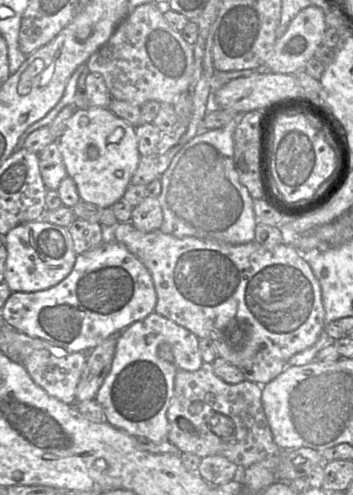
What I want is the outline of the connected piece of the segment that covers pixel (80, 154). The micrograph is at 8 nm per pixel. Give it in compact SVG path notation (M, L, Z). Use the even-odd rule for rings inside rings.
M108 108L75 110L58 139L58 147L67 176L75 182L81 200L98 208L111 208L122 199L141 157L135 131L134 126Z

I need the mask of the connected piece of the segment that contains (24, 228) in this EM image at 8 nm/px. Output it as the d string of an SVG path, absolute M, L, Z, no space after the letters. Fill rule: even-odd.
M44 219L12 228L3 236L3 244L7 251L4 282L12 292L37 292L57 285L71 273L77 257L68 228Z

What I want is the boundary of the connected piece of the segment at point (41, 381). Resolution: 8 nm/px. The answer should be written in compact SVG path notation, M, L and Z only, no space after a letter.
M6 323L2 326L2 334L6 342L19 356L19 363L28 372L31 379L50 396L65 404L76 403L76 388L86 364L86 355L82 352L68 353L43 339L30 337Z

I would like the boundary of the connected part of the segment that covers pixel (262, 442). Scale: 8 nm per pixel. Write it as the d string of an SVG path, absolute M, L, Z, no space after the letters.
M203 362L200 369L194 372L188 372L185 370L178 370L174 380L174 395L171 399L170 406L167 410L167 419L169 422L169 433L168 433L168 441L175 445L179 452L181 453L191 453L199 456L200 458L204 458L207 456L220 455L226 457L231 462L237 464L241 469L245 469L257 462L260 462L268 457L278 454L282 451L274 442L273 435L266 418L263 405L262 405L262 386L258 385L255 382L244 380L238 384L228 384L218 376L215 375L213 366L210 363Z

